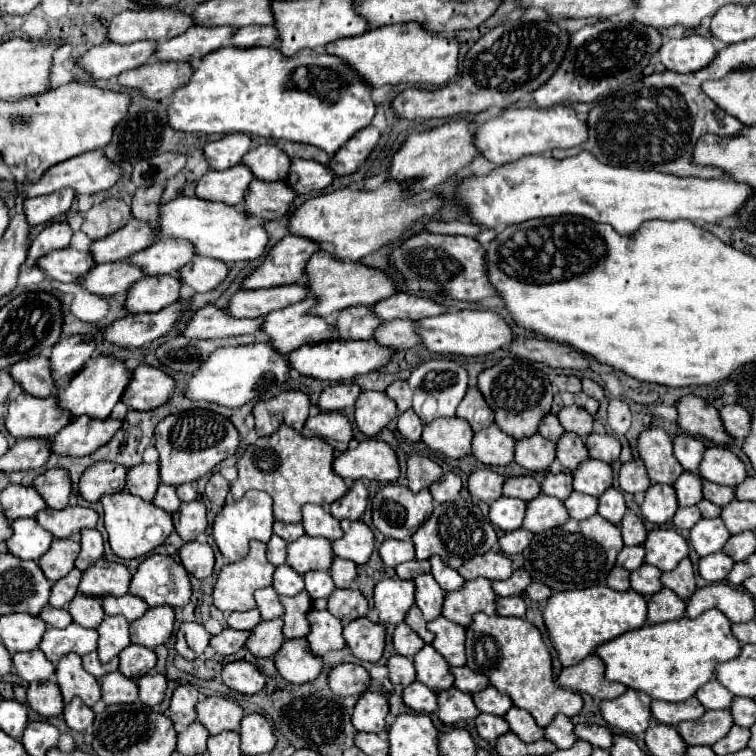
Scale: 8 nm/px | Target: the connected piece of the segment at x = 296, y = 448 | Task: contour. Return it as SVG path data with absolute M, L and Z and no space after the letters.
M281 424L277 432L267 438L259 438L239 458L239 476L231 484L231 496L243 498L249 490L265 490L273 498L275 518L281 522L301 522L303 504L331 504L347 494L349 486L341 476L333 472L335 450L323 438L303 438L293 428Z

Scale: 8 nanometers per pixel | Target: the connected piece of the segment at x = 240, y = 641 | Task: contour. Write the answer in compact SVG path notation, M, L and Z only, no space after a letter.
M225 628L221 634L211 638L211 646L217 650L217 654L229 656L229 654L235 654L237 650L241 650L245 646L247 638L249 638L249 632Z

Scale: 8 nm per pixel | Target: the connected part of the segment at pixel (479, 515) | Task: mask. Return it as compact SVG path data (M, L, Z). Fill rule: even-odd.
M435 502L433 514L427 518L427 522L413 534L413 544L417 550L417 560L429 560L431 556L439 556L445 564L451 568L463 566L473 556L487 554L493 544L497 542L497 534L489 518L481 512L481 508L473 502L471 506L459 504L459 502Z

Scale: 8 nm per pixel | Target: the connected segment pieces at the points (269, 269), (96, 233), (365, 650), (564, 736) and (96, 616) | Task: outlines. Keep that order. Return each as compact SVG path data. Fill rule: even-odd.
M285 236L267 250L265 260L241 282L241 290L273 288L303 280L305 262L317 248L319 246L307 238Z
M107 198L91 210L81 212L81 218L81 232L91 240L99 240L125 226L131 220L131 208L121 198Z
M357 618L343 628L343 636L353 656L365 662L377 662L385 648L385 626L369 618Z
M559 714L547 728L545 728L545 738L555 742L559 748L569 748L573 746L575 732L573 732L573 722L565 714Z
M77 594L73 602L67 606L67 610L73 616L73 622L77 622L83 628L99 628L99 622L103 622L105 616L101 598L83 596L83 594Z

